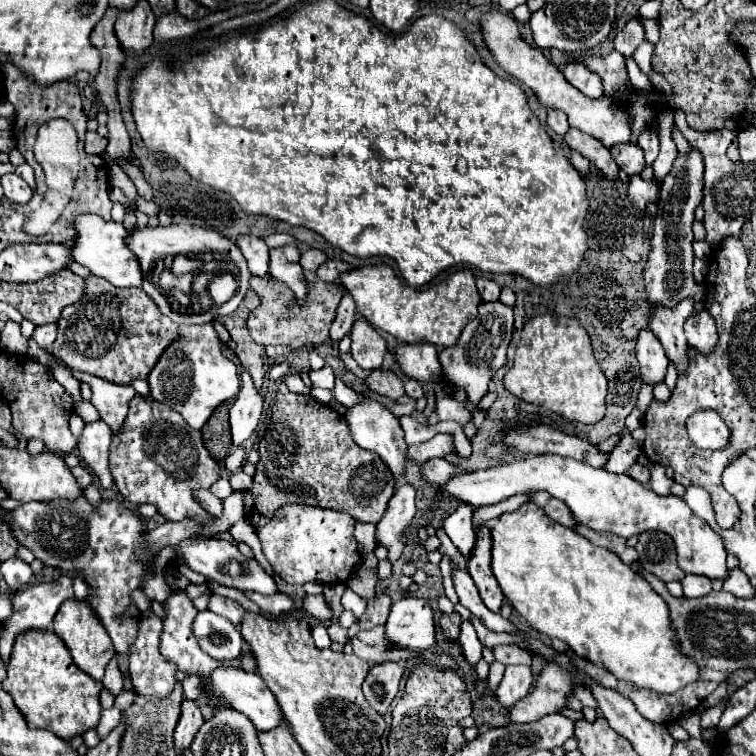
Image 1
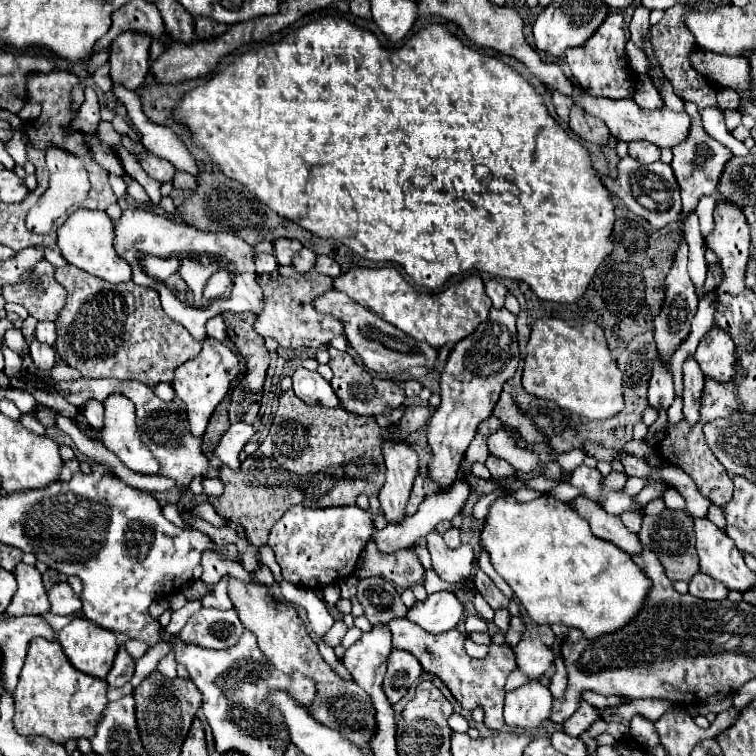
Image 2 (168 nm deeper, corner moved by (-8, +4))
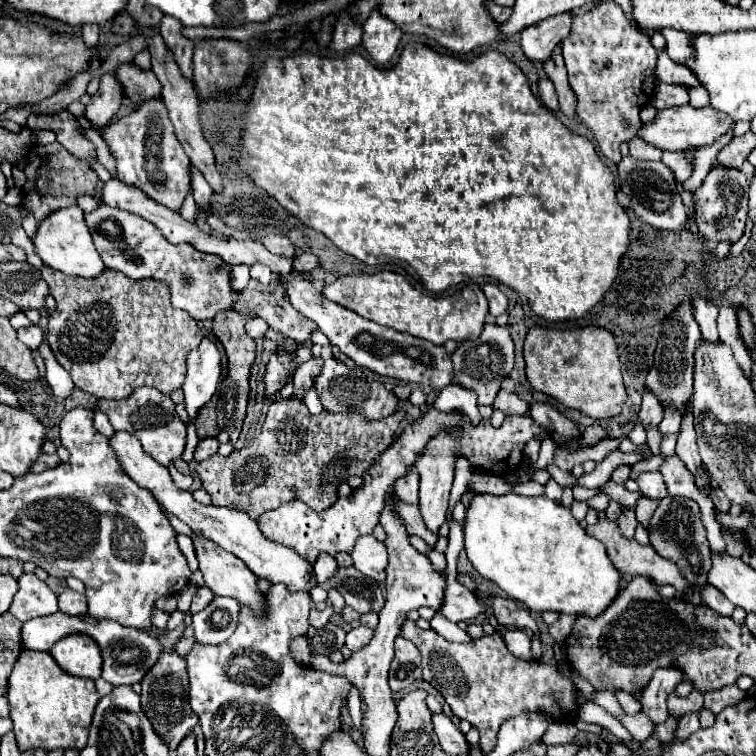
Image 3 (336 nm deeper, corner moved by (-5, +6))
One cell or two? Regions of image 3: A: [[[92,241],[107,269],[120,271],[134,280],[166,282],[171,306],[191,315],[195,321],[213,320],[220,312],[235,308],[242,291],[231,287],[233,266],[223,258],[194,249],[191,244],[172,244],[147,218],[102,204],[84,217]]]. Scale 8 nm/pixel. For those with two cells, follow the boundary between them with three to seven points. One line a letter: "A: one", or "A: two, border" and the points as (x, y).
A: one

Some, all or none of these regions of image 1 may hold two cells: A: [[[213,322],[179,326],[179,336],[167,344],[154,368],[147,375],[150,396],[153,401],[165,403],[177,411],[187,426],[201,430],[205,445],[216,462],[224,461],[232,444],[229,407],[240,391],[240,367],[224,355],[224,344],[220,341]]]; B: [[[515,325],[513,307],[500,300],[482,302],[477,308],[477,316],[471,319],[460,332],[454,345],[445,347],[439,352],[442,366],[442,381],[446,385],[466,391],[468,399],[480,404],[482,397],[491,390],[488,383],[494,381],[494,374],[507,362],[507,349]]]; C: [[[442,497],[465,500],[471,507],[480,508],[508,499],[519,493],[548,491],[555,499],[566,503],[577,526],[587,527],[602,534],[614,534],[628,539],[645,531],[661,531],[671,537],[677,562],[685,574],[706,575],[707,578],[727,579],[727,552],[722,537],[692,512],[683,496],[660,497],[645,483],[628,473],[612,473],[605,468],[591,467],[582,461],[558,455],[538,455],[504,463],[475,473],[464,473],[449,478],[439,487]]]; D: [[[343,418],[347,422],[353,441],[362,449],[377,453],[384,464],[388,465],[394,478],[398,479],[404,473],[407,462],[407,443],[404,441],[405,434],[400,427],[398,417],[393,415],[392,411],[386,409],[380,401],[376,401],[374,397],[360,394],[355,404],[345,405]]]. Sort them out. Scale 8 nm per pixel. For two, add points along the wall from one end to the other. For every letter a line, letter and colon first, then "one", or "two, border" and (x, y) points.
A: two, border (231, 401), (222, 402), (213, 411), (201, 429)
B: one
C: one
D: one

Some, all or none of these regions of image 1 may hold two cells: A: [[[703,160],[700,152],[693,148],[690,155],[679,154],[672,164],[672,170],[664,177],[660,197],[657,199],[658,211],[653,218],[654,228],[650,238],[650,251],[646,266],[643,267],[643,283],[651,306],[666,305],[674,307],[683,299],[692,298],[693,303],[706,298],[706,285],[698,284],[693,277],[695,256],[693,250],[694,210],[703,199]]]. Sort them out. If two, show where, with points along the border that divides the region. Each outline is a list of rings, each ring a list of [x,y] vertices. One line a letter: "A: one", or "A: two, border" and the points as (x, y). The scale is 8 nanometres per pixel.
A: one

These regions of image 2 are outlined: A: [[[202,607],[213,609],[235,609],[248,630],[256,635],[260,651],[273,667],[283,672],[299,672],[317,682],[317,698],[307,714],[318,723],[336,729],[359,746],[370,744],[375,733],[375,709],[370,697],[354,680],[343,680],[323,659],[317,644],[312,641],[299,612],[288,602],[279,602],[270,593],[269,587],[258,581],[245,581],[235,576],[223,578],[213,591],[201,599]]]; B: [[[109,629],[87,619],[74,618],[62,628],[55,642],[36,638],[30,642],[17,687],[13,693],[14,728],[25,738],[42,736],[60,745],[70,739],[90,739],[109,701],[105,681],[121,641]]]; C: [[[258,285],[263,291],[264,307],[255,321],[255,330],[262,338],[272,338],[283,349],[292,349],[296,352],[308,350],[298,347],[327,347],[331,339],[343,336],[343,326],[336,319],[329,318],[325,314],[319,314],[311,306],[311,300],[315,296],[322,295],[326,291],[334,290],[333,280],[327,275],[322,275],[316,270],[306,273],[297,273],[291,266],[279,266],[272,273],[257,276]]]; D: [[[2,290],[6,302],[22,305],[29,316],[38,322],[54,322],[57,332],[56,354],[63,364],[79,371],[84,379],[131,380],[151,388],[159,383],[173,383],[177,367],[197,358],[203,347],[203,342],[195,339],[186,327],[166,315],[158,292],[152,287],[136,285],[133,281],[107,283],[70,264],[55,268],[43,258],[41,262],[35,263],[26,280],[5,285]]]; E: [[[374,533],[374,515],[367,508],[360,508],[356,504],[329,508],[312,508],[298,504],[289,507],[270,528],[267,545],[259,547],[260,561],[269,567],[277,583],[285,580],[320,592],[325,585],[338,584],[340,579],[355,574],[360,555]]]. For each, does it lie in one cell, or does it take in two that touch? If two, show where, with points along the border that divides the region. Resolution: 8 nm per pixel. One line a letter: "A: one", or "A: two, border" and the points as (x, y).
A: two, border (226, 577), (226, 594), (234, 607)
B: two, border (57, 640), (67, 659), (76, 668), (88, 675), (104, 680)
C: one
D: two, border (55, 268), (53, 276), (61, 284), (66, 296), (63, 307), (52, 321)
E: two, border (267, 545), (273, 552), (275, 562), (279, 566), (281, 576), (284, 579)

